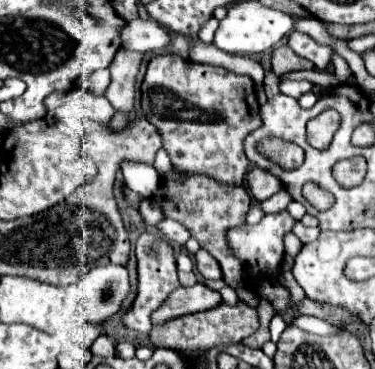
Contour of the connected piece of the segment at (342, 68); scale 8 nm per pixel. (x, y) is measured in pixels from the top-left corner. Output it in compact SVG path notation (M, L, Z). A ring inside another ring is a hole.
M334 53L334 59L332 59L332 67L334 67L334 75L340 79L340 83L344 83L344 81L350 79L352 71L350 71L348 63L340 55L336 55L336 53Z

